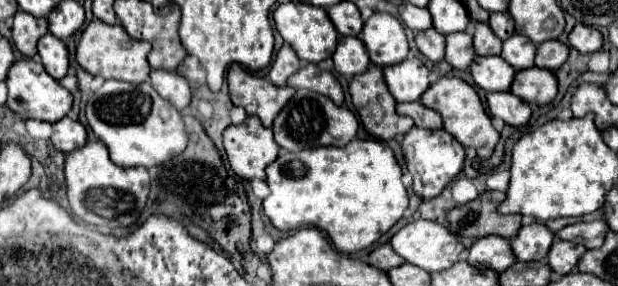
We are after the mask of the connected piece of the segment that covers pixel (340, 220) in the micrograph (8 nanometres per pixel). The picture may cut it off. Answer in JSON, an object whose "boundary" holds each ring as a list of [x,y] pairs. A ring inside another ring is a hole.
{"boundary":[[[354,139],[346,147],[314,147],[302,149],[298,153],[282,151],[278,159],[268,165],[268,187],[270,195],[264,199],[262,209],[270,219],[272,227],[280,231],[294,231],[306,225],[318,227],[328,233],[338,251],[354,253],[372,245],[380,235],[384,235],[408,207],[406,187],[402,185],[402,169],[392,153],[392,149],[376,139]]]}

